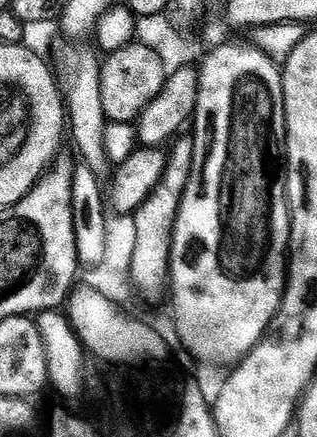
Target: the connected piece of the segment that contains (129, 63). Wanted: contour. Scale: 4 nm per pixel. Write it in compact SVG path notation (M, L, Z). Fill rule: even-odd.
M134 42L115 50L104 57L101 64L101 89L103 90L103 110L106 121L133 124L140 121L147 106L165 88L167 75L163 58L144 42Z

